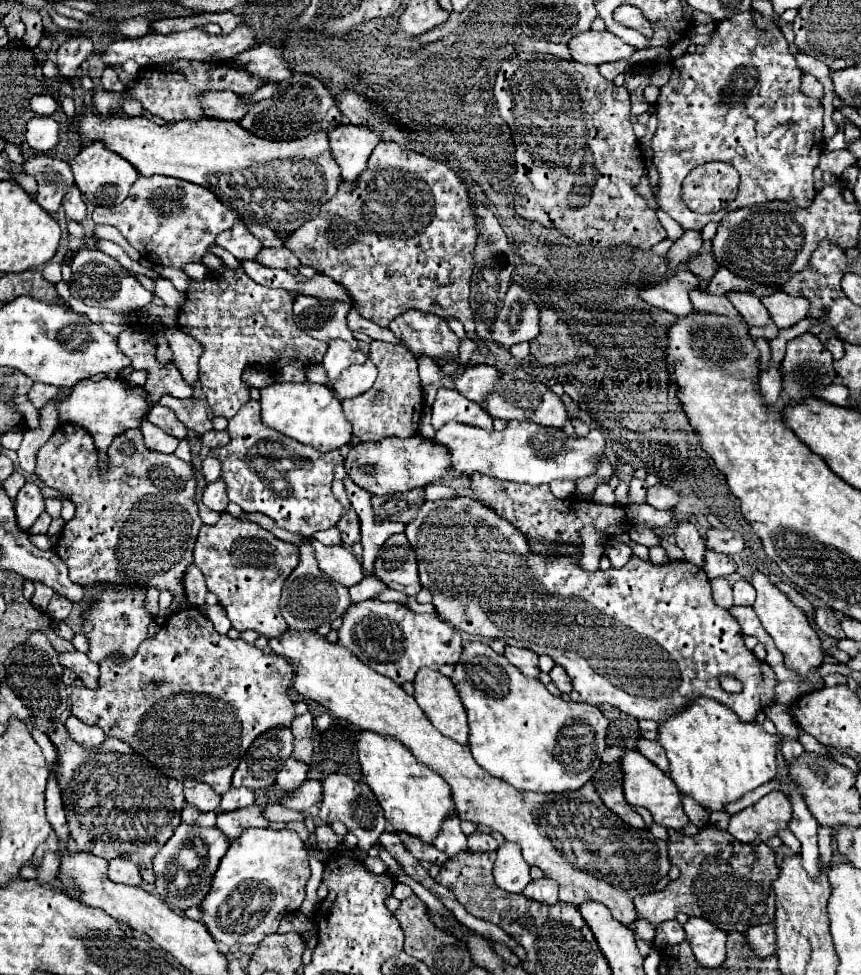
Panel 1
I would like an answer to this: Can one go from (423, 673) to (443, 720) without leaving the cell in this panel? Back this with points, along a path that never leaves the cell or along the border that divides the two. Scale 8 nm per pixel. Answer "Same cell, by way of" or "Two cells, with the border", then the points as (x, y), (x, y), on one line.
Same cell, by way of (441, 696)

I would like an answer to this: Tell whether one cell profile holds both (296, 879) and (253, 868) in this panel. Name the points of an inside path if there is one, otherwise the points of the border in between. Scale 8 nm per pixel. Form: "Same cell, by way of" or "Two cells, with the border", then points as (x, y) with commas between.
Same cell, by way of (274, 877)

